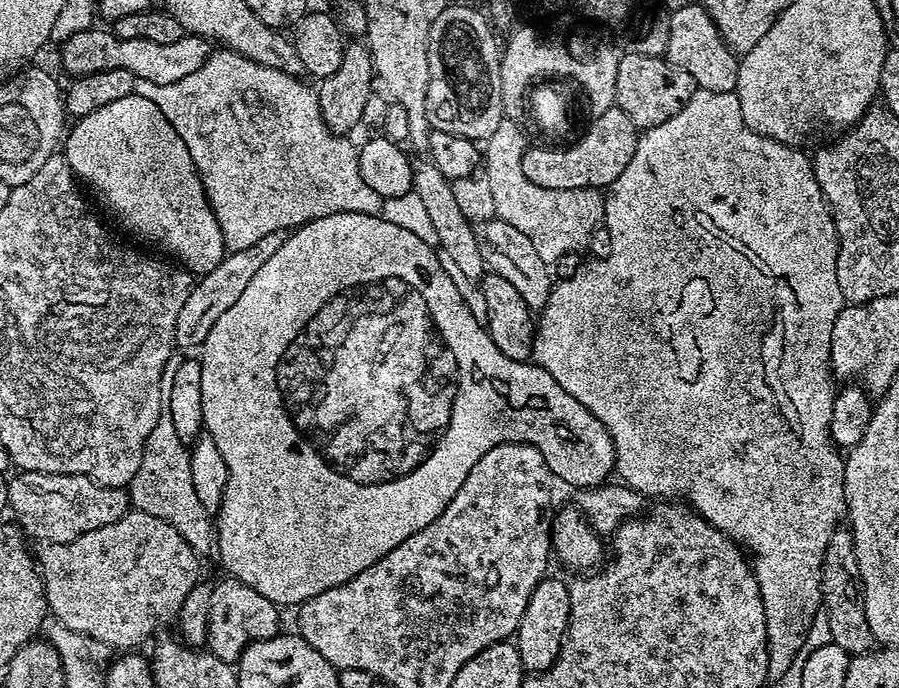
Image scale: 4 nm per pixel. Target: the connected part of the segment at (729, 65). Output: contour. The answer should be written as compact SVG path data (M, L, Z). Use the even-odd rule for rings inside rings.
M703 3L684 4L681 8L671 9L670 15L670 46L666 59L674 66L686 70L686 74L690 74L690 78L694 78L697 89L705 88L711 92L735 92L740 61L734 49L722 38L714 18L708 13L708 9L704 7Z

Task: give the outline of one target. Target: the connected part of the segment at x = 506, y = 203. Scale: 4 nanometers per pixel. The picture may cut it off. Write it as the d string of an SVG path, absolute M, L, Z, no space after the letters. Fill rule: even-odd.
M505 118L483 145L482 168L490 182L490 194L494 194L496 216L522 230L534 242L539 257L552 266L564 254L579 251L589 243L591 234L603 221L604 196L595 188L546 190L542 186L534 186L522 170L526 151L524 130L521 125Z

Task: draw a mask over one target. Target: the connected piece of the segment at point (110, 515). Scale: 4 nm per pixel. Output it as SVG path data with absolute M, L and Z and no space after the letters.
M53 472L15 473L16 477L8 480L8 508L13 512L15 523L29 537L32 536L44 544L61 544L78 538L83 532L98 530L98 526L110 526L110 522L118 522L130 511L129 493L124 488L111 488L105 484L97 484L89 476L71 476L70 474L54 474Z

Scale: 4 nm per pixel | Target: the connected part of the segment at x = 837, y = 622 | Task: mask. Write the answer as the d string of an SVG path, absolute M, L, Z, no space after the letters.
M837 530L828 543L824 556L824 578L822 581L822 604L828 608L830 625L833 630L832 643L842 646L852 656L872 651L877 643L875 634L870 630L864 609L864 593L858 579L860 568L856 564L856 546L851 531Z

